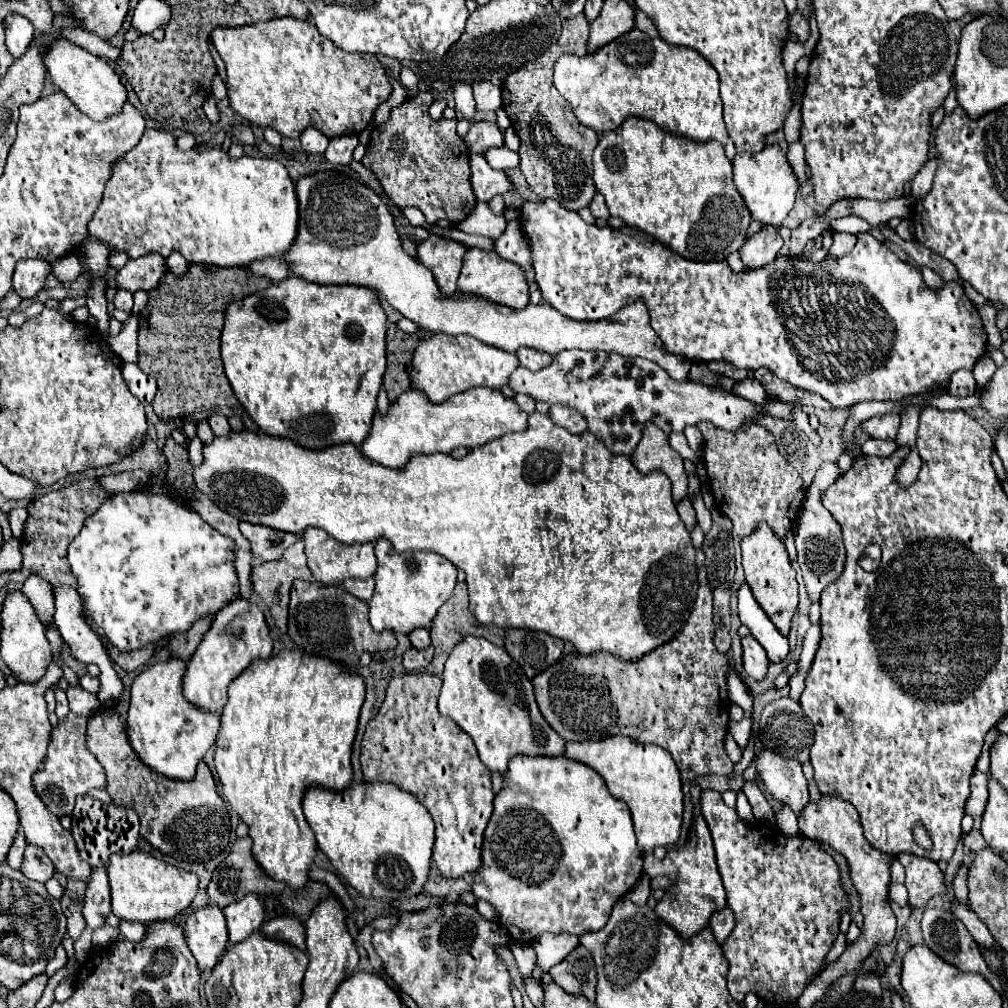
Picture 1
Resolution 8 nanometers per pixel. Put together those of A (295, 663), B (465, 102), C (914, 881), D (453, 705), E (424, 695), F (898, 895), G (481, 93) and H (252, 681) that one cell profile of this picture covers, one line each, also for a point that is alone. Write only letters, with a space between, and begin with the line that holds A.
A H
B
C
D
E
F
G

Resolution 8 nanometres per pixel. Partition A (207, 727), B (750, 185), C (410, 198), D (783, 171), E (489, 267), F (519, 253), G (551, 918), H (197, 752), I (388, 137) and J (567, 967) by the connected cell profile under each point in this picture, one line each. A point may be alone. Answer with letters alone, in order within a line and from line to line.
A H
B D
C I
E
F
G
J

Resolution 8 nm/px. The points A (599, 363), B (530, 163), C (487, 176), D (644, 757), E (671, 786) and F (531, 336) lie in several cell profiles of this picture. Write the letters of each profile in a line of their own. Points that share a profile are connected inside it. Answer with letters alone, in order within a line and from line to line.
A
B
C
D E
F

